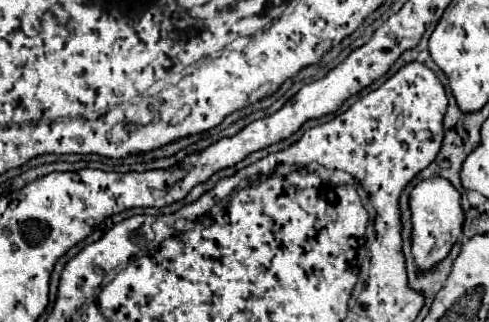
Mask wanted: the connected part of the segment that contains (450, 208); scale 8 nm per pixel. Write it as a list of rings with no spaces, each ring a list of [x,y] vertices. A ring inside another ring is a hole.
[[[431,177],[419,181],[409,193],[411,207],[411,253],[415,257],[415,265],[419,269],[435,269],[443,257],[451,251],[451,247],[463,237],[463,207],[461,193],[453,187],[449,179]]]

